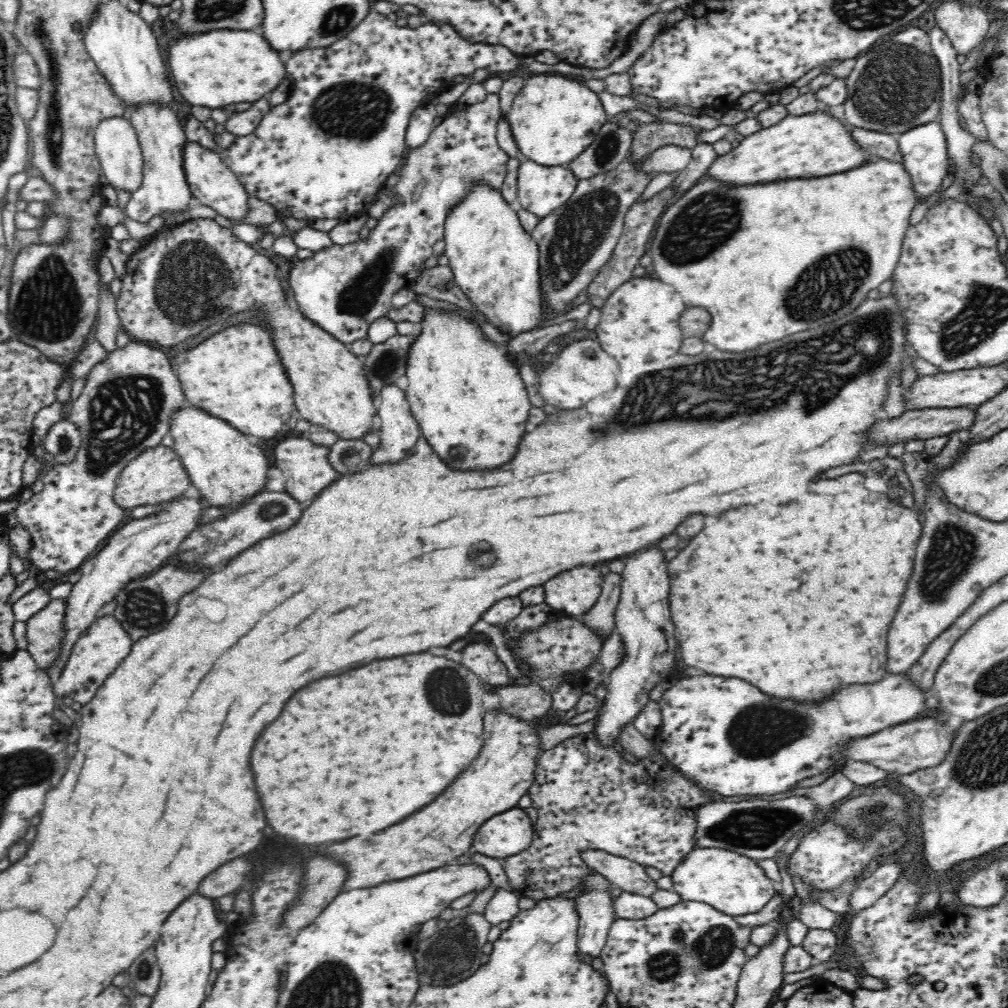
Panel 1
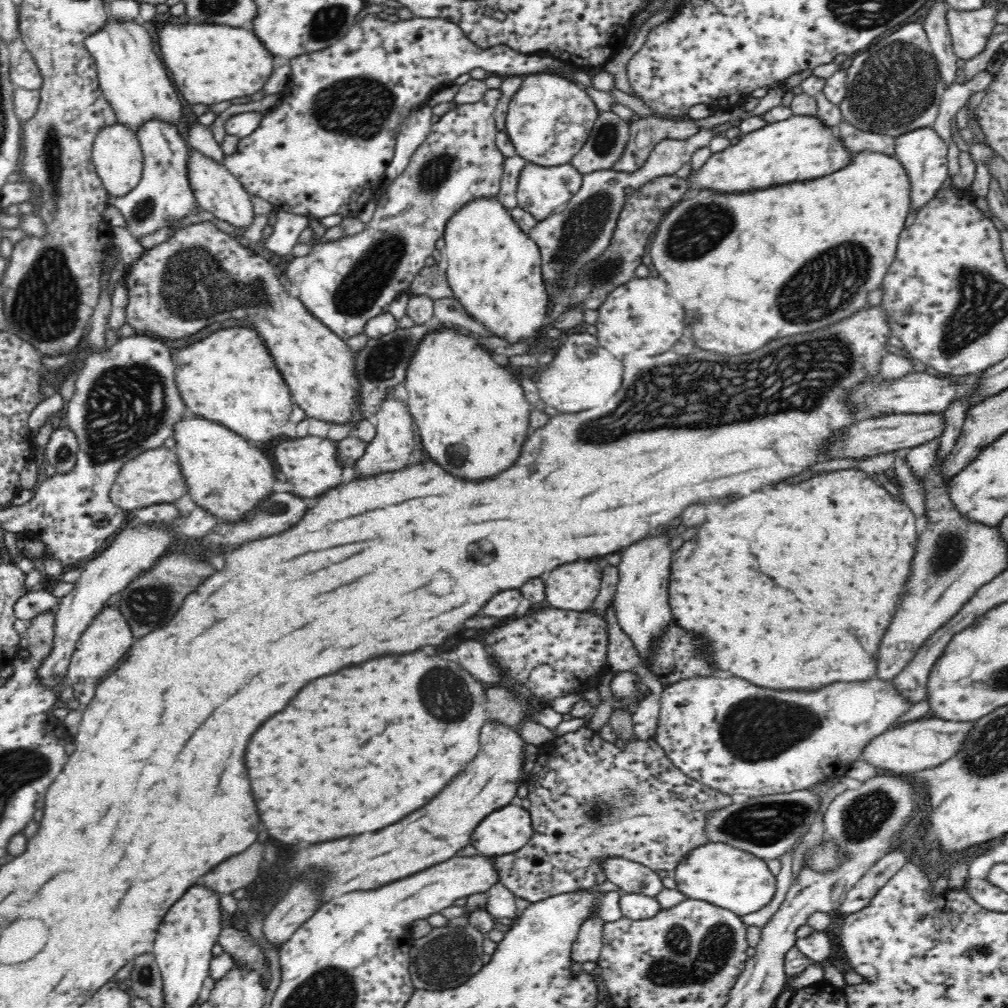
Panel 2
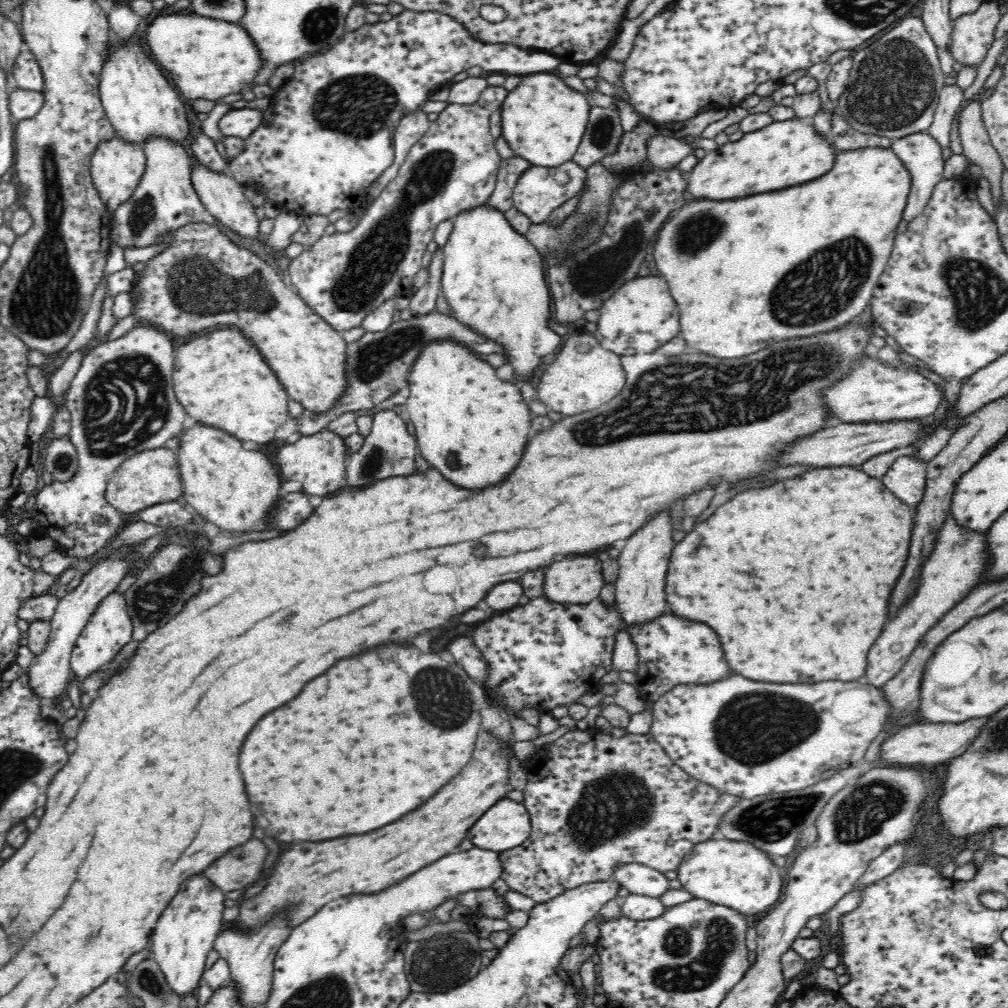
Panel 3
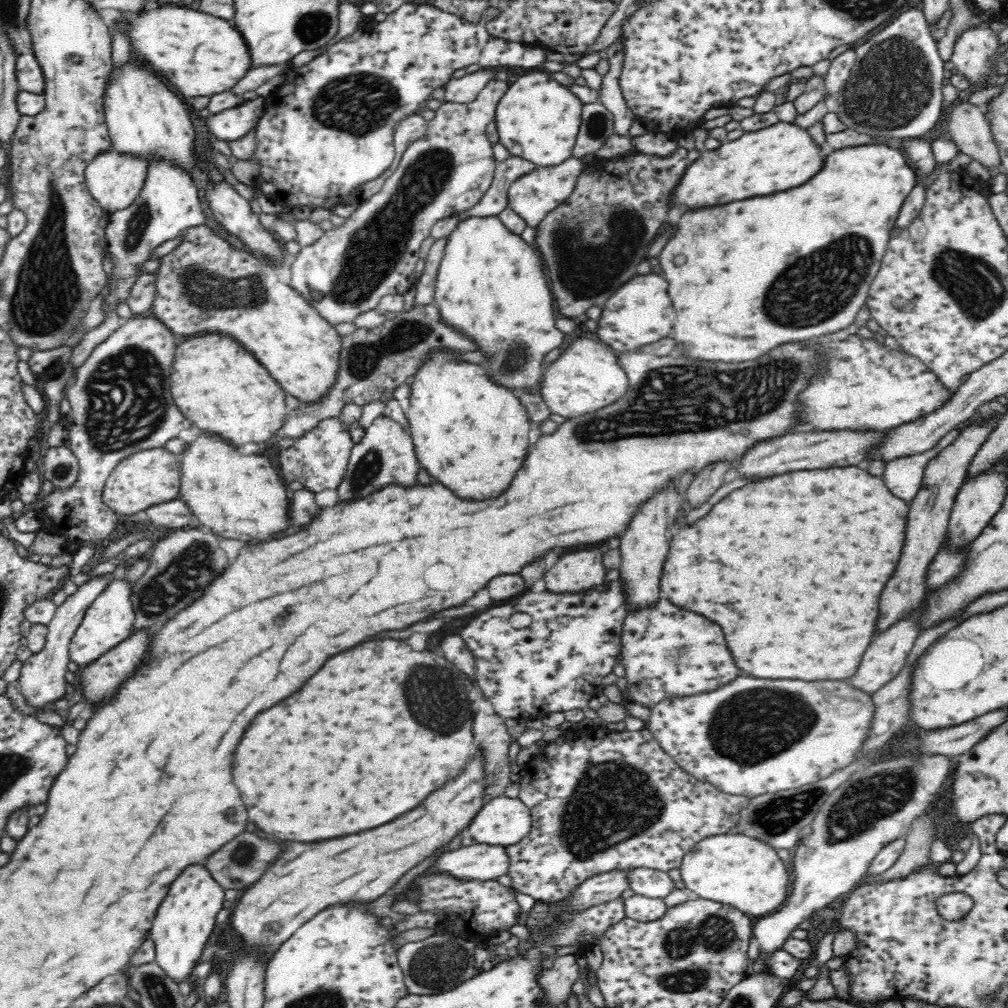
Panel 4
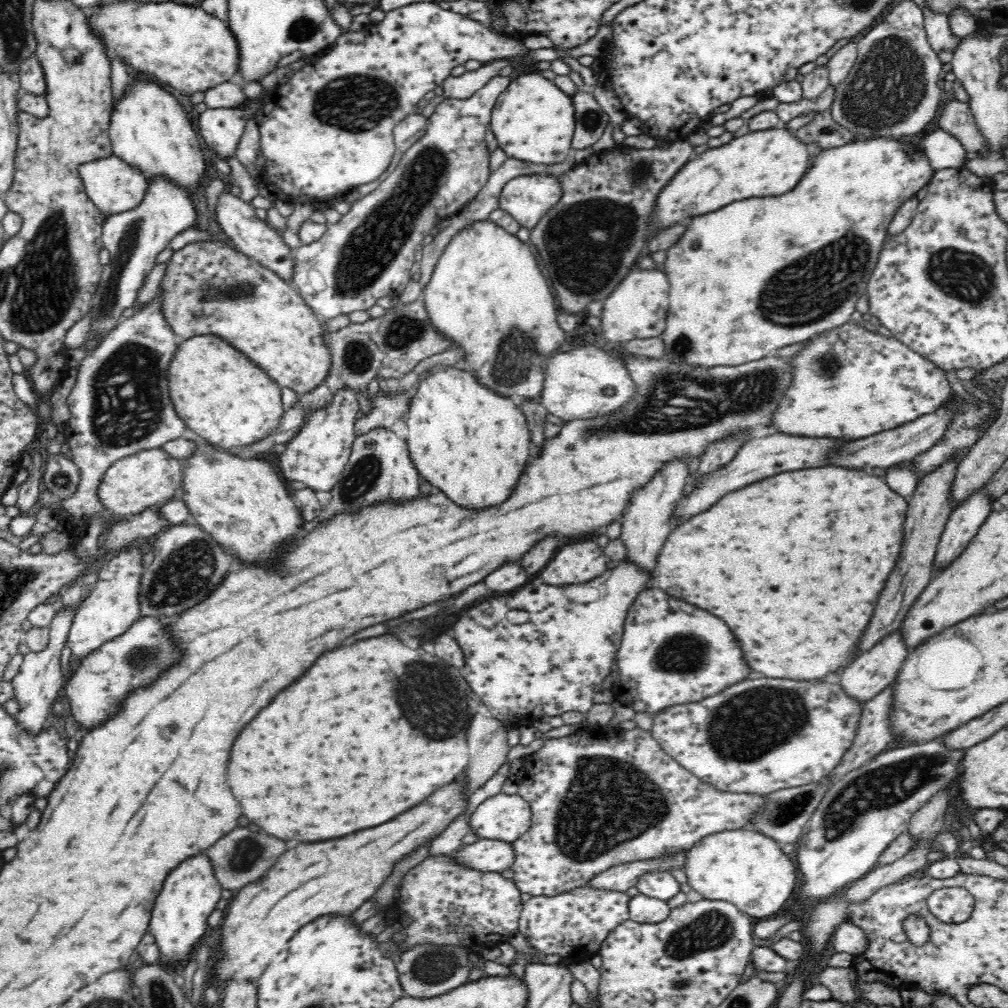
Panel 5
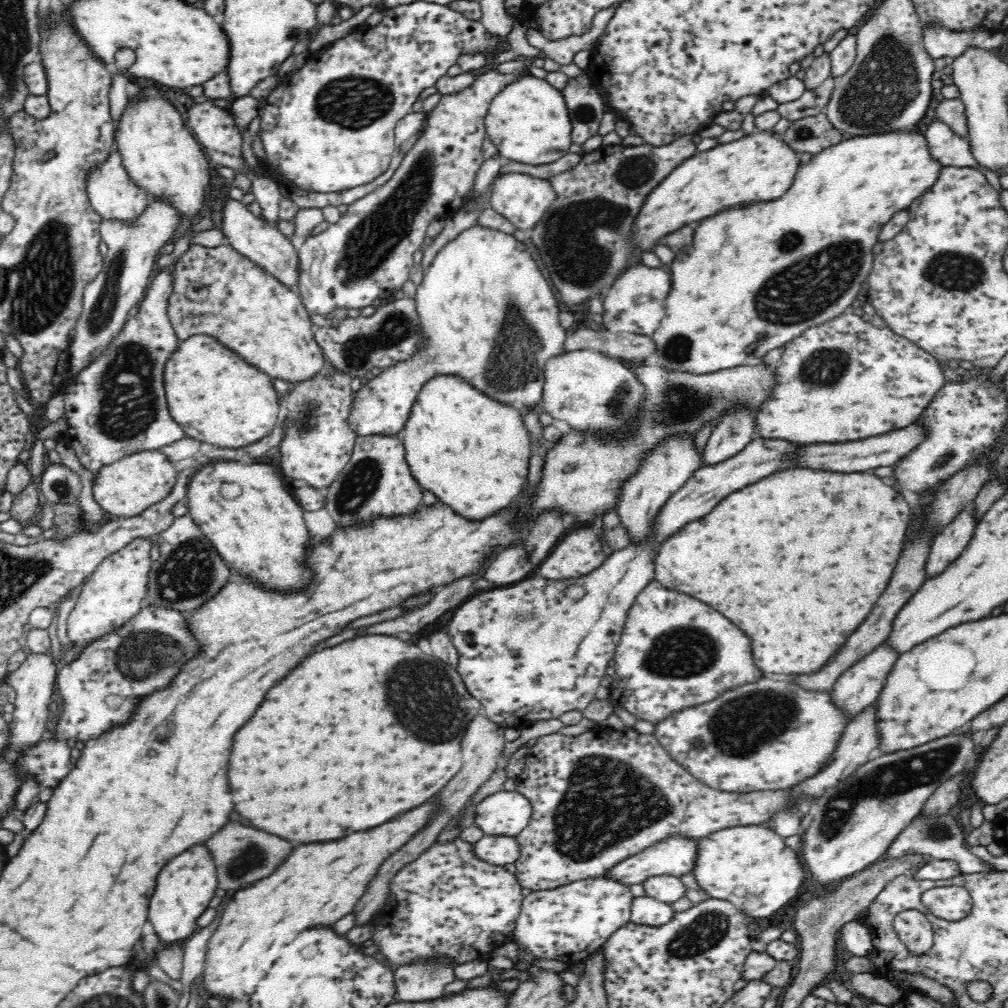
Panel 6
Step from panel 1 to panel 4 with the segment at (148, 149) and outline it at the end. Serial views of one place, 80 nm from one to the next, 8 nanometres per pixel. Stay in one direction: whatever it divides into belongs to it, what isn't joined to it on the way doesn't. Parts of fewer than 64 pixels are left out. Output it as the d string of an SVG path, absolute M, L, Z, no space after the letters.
M155 155L149 162L144 184L134 202L122 210L113 212L106 226L106 249L108 253L113 254L115 260L112 272L117 276L117 285L103 302L115 307L120 300L126 300L130 288L141 275L138 266L148 260L148 252L155 250L162 242L178 237L183 230L204 225L206 220L206 214L198 198L198 188L188 170L160 155Z

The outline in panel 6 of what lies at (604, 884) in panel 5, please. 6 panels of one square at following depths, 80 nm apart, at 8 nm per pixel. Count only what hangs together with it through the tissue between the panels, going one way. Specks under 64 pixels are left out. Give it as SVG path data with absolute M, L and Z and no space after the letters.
M668 838L660 844L644 849L641 853L635 854L626 860L616 864L602 876L610 881L618 881L622 885L631 886L640 884L646 878L660 875L670 875L680 877L682 874L692 872L692 866L696 862L696 850L698 850L699 840L685 840L685 838Z

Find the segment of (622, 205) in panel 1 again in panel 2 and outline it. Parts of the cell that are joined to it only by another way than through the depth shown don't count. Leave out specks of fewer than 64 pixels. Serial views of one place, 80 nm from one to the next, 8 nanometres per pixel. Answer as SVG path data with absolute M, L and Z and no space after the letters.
M715 128L699 129L686 140L661 140L646 162L632 172L612 168L584 175L576 194L562 208L550 214L549 218L538 221L528 234L540 246L544 282L550 284L554 290L560 288L560 291L575 287L581 270L596 260L611 243L627 194L639 191L639 188L656 177L674 175L689 163L696 150L708 147L714 137L723 136L725 132L726 130L715 131Z

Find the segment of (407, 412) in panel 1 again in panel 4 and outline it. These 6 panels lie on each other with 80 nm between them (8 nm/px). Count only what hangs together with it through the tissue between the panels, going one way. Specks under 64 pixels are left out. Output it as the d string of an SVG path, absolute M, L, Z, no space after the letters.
M388 412L383 413L365 430L362 440L352 447L346 472L337 488L340 502L368 496L392 482L412 486L416 484L420 467L411 434L404 431L400 423L394 421Z

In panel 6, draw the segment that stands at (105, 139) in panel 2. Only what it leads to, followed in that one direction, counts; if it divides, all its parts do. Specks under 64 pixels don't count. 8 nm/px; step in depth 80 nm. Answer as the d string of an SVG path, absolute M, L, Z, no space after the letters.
M113 153L86 172L86 192L94 210L103 220L134 221L148 206L149 193L130 178L118 153Z

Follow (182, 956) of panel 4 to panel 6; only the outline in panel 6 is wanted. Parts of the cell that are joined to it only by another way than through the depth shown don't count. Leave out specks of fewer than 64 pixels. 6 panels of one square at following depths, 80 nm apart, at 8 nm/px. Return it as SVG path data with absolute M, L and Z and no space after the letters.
M192 846L180 858L174 858L162 872L156 890L149 900L148 918L158 939L164 947L176 943L184 943L192 934L198 932L197 918L209 907L210 901L216 896L218 886L216 865L209 848Z

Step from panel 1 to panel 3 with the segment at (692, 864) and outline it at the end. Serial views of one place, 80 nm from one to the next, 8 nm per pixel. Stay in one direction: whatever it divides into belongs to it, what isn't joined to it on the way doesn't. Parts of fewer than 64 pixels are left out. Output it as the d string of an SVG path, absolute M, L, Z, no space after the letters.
M713 837L696 844L683 858L678 866L677 880L692 898L704 899L745 915L757 914L760 917L780 900L782 874L778 871L772 858L752 844Z

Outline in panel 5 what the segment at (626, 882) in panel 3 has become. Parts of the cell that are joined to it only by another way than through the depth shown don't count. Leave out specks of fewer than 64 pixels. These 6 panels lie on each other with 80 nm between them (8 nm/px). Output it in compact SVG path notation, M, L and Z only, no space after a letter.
M650 870L640 874L634 887L640 894L663 901L670 900L674 894L680 892L680 883L672 877L670 871L664 870Z

